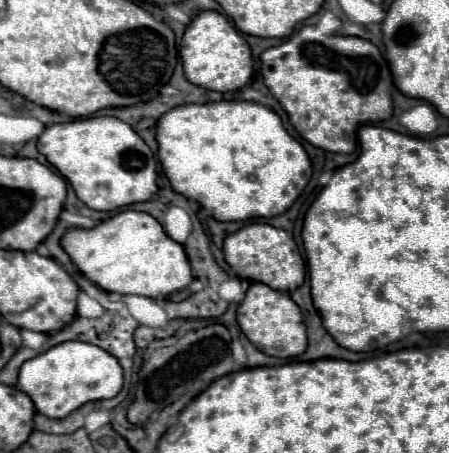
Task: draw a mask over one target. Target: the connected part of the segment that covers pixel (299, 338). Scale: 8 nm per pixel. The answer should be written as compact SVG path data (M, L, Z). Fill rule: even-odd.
M252 283L246 291L246 297L238 307L238 323L244 335L266 355L286 359L306 351L306 325L300 307L290 299L288 293L274 291L264 283Z

